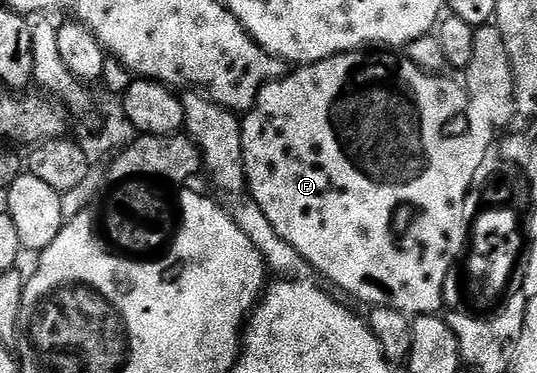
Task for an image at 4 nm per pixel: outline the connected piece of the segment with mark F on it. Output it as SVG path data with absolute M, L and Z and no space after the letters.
M385 50L344 52L314 64L294 67L281 80L265 84L259 90L252 108L244 113L241 120L247 192L268 222L271 222L275 233L299 252L314 273L322 272L347 295L362 300L368 306L394 308L410 318L441 312L441 303L445 300L445 283L449 280L449 272L451 276L454 271L458 256L465 251L465 240L471 227L464 195L472 191L473 182L484 169L495 144L495 125L489 121L487 114L473 108L469 93L458 81L456 84L443 77L441 74L426 72L401 54L390 54Z

